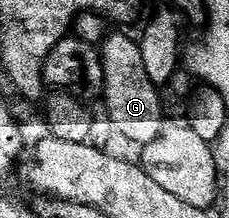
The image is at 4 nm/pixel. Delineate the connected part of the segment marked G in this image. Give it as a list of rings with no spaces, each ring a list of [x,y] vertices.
[[[109,33],[102,43],[104,59],[104,93],[102,102],[108,105],[108,118],[128,142],[137,142],[140,148],[150,145],[164,131],[166,119],[160,107],[161,91],[146,76],[139,41],[128,34]]]

